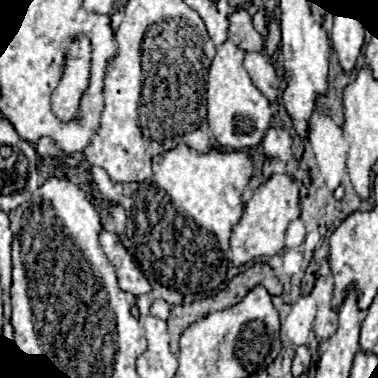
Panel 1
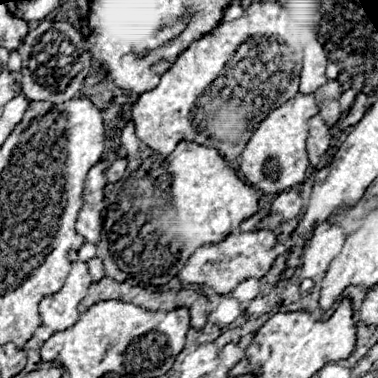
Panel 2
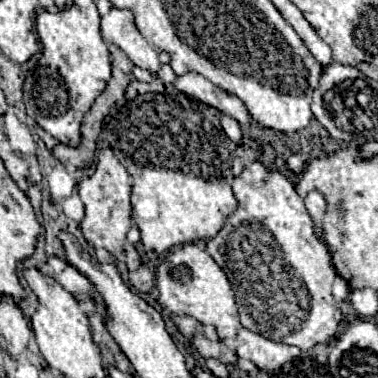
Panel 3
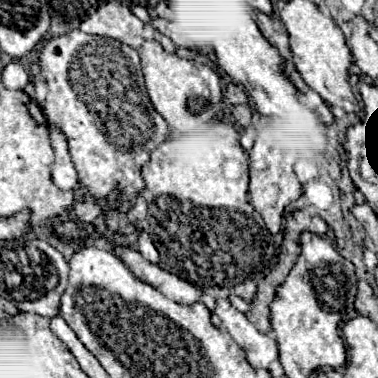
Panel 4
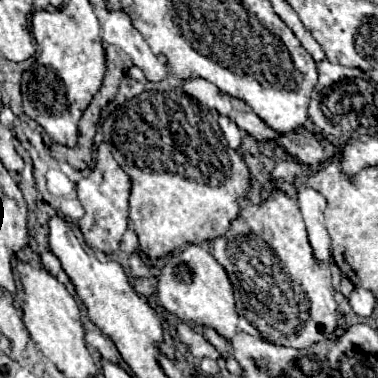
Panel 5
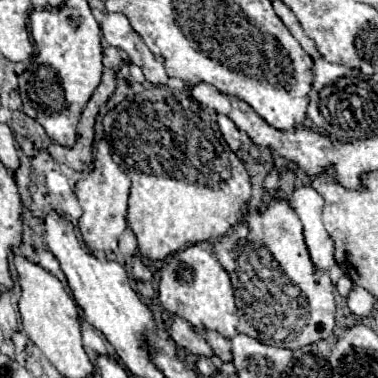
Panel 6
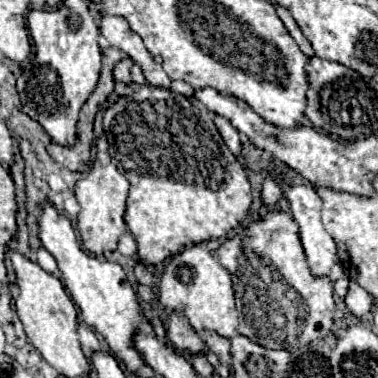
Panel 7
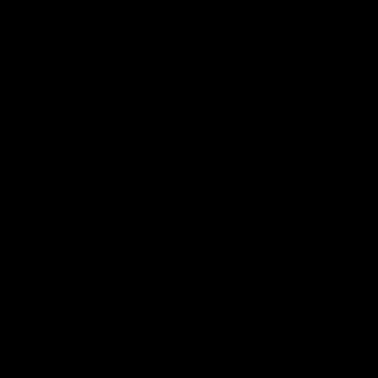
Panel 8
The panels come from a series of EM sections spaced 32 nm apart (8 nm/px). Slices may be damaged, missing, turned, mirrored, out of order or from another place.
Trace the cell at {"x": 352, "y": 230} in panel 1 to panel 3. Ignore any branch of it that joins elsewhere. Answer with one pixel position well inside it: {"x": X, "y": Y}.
{"x": 2, "y": 229}

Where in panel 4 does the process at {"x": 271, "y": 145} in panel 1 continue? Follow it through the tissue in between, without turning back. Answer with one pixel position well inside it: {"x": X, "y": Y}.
{"x": 234, "y": 94}

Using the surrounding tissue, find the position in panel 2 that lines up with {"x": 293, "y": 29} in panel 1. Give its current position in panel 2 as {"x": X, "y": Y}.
{"x": 369, "y": 124}

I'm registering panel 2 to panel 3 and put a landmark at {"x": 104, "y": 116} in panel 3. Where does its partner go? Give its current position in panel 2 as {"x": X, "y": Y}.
{"x": 150, "y": 294}

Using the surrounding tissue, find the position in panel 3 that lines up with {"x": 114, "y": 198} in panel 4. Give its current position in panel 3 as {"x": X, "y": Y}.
{"x": 264, "y": 180}

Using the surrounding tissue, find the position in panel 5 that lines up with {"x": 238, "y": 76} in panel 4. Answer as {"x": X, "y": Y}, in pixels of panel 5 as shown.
{"x": 140, "y": 302}

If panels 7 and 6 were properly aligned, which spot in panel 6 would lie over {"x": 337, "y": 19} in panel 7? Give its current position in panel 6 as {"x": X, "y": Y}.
{"x": 337, "y": 19}

